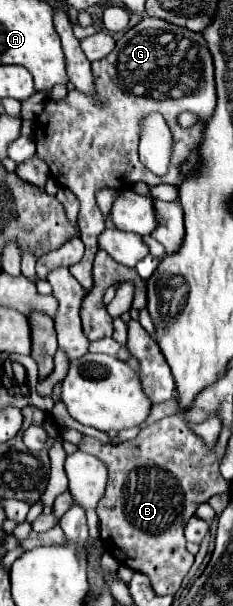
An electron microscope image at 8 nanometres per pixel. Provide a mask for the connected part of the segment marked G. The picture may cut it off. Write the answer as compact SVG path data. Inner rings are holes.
M146 17L142 19L136 27L132 27L130 31L126 31L118 41L116 47L112 49L112 53L108 53L104 59L92 63L92 73L94 73L94 85L96 87L96 97L87 96L80 91L70 91L64 99L48 99L44 113L48 117L44 129L36 129L34 131L34 143L36 143L36 157L42 159L50 171L52 177L66 189L70 189L78 201L80 201L80 215L78 215L78 227L80 227L80 239L86 245L86 253L82 257L82 261L78 265L70 267L70 273L78 279L78 283L90 291L94 287L94 279L92 279L92 261L94 255L98 251L98 235L104 231L104 215L100 213L96 201L94 201L94 193L102 187L112 187L112 189L122 189L126 187L126 177L130 175L132 169L132 183L136 181L144 181L150 187L160 185L160 183L170 183L170 185L178 185L180 183L180 165L186 161L186 157L190 155L192 147L198 145L202 141L202 133L200 127L194 129L180 129L180 125L176 123L178 113L182 111L194 111L200 117L210 117L214 107L216 107L216 89L214 89L214 67L212 67L212 57L210 51L206 47L206 41L202 37L202 33L194 33L188 31L184 27L166 23L162 19L154 19L154 17ZM158 111L166 117L166 123L172 131L174 137L174 153L172 153L172 163L170 163L170 171L164 177L156 177L154 173L150 173L140 161L138 161L138 121L152 113Z

